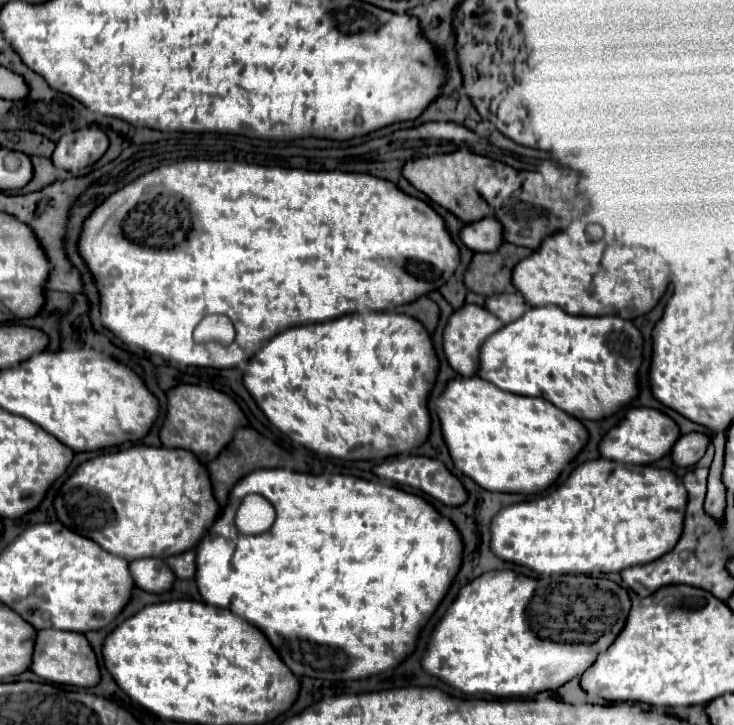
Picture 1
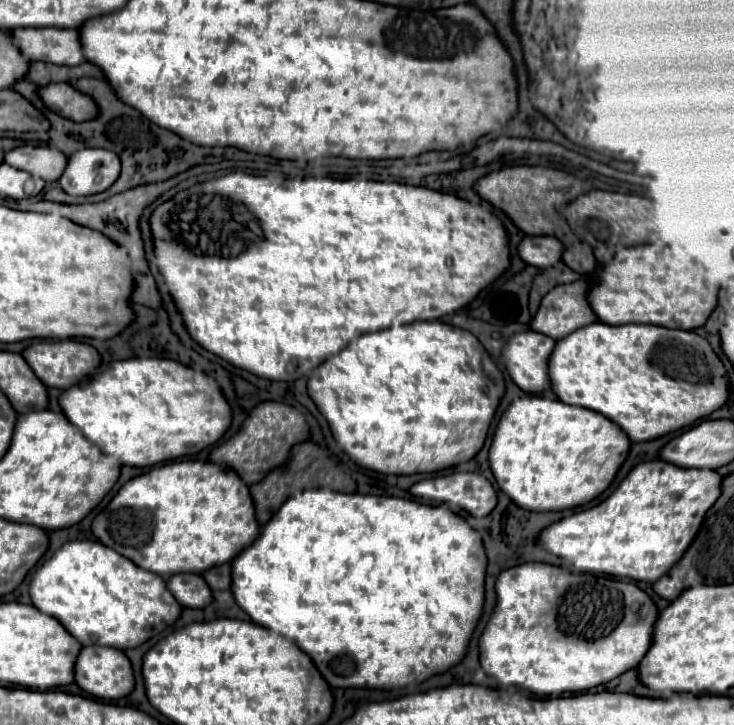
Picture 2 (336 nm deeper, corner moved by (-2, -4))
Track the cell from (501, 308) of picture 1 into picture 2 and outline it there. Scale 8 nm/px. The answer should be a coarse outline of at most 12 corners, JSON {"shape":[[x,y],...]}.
{"shape":[[582,277],[546,293],[532,329],[564,339],[598,321]]}

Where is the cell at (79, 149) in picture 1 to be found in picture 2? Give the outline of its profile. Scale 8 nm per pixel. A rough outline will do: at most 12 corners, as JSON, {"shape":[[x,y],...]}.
{"shape":[[108,149],[68,157],[58,185],[68,195],[106,191],[120,175]]}

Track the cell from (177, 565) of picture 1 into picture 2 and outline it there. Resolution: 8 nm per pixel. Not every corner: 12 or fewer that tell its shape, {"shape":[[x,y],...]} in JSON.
{"shape":[[218,565],[202,577],[214,591],[230,589],[230,565]]}

